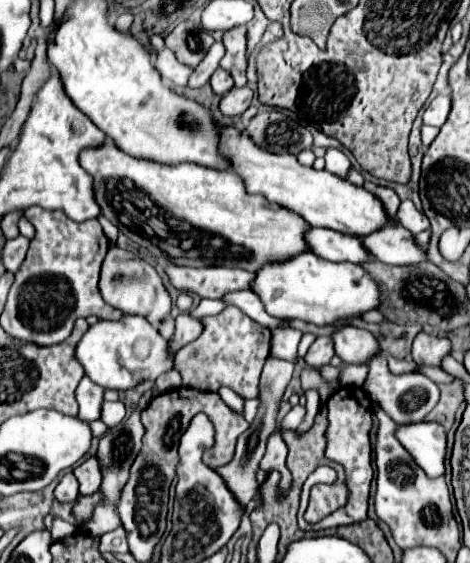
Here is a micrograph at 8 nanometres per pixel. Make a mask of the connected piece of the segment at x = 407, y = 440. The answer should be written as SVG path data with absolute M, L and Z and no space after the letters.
M415 423L397 429L397 439L411 453L417 465L423 467L425 475L437 479L445 475L447 455L447 433L439 423Z

